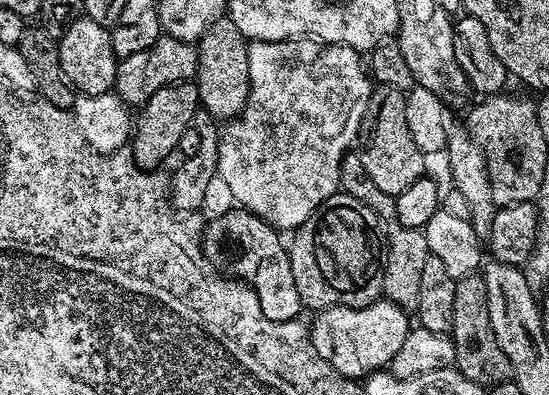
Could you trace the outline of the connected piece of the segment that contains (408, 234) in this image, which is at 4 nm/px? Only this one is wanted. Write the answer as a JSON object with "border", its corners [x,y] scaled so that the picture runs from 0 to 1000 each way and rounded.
{"border":[[[638,380],[621,413],[619,484],[639,491],[690,532],[696,559],[705,567],[705,635],[701,643],[701,691],[698,694],[699,757],[719,765],[740,785],[758,785],[763,775],[763,734],[770,727],[770,673],[778,673],[778,653],[785,646],[778,623],[778,603],[765,577],[743,577],[721,557],[723,519],[683,461],[676,461],[676,441],[661,420],[656,382]]]}

